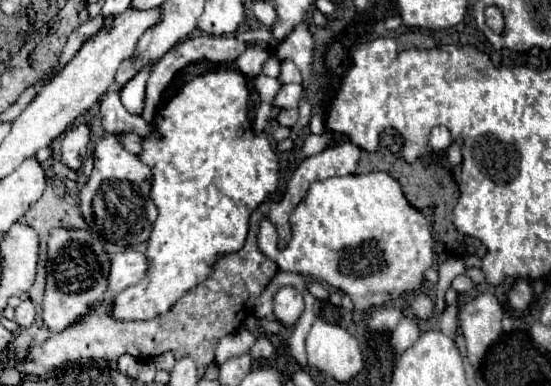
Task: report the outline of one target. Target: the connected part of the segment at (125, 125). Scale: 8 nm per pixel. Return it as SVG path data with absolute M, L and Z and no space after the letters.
M108 91L100 101L100 115L106 133L136 133L142 137L156 135L154 125L146 123L138 115L130 115L120 103L120 95L116 91Z

